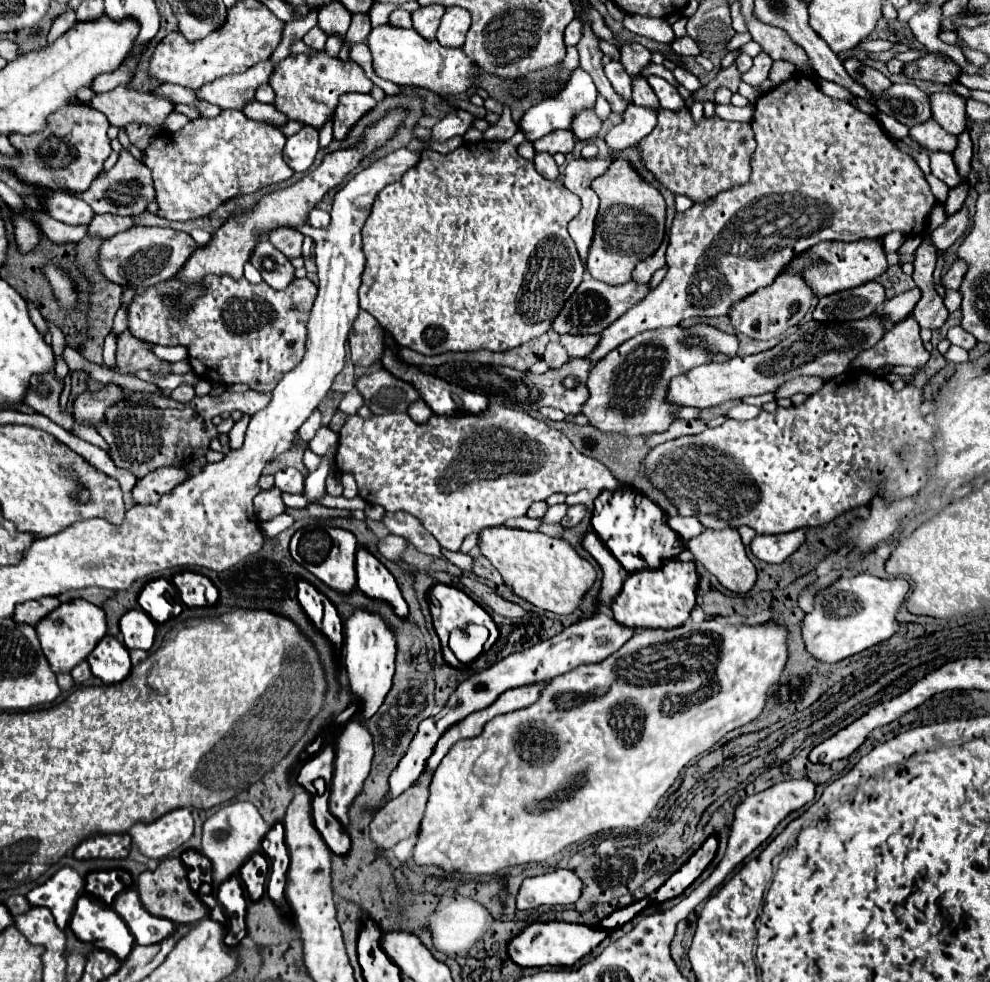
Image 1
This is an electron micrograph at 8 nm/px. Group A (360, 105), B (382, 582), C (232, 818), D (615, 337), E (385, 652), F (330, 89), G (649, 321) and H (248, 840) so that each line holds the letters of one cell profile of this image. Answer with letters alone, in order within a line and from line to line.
A
B
C H
D G
E
F

